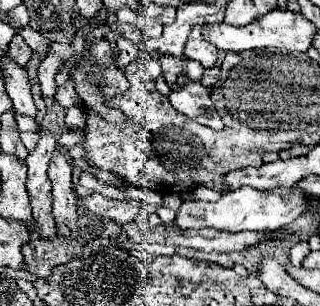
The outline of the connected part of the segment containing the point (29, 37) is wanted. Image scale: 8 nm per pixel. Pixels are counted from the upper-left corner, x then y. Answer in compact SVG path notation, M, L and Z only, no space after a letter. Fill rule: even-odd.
M25 26L25 28L17 30L17 34L21 34L21 36L25 38L25 42L31 46L33 52L37 52L37 54L49 54L49 52L51 52L51 40L45 38L45 36L41 36L41 34L35 32L33 28Z

